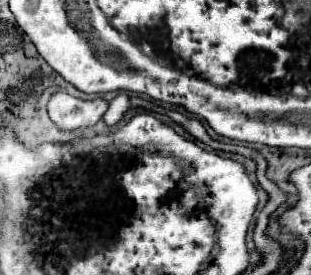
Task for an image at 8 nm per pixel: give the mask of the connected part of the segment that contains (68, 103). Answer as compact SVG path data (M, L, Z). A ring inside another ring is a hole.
M66 92L54 94L48 102L50 120L62 130L76 130L76 128L92 126L104 116L106 108L108 108L108 102L104 98L82 100Z

